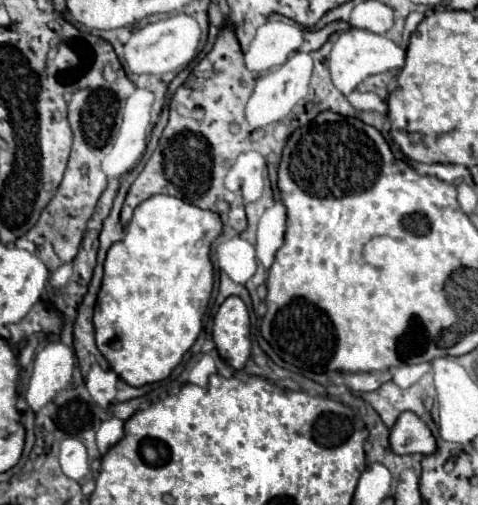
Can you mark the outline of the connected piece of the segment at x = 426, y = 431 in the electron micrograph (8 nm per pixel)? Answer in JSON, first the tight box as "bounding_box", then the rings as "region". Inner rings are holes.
{"bounding_box":[389,411,439,455],"region":[[[411,411],[399,415],[399,423],[391,429],[389,443],[397,455],[431,455],[439,449],[431,429]]]}

